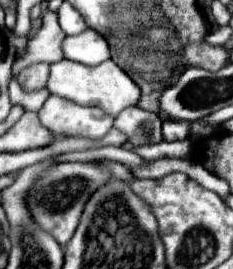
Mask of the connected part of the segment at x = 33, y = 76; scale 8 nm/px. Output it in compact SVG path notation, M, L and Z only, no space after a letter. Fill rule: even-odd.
M32 63L30 67L22 69L18 75L22 89L42 89L48 79L48 67L48 63Z

